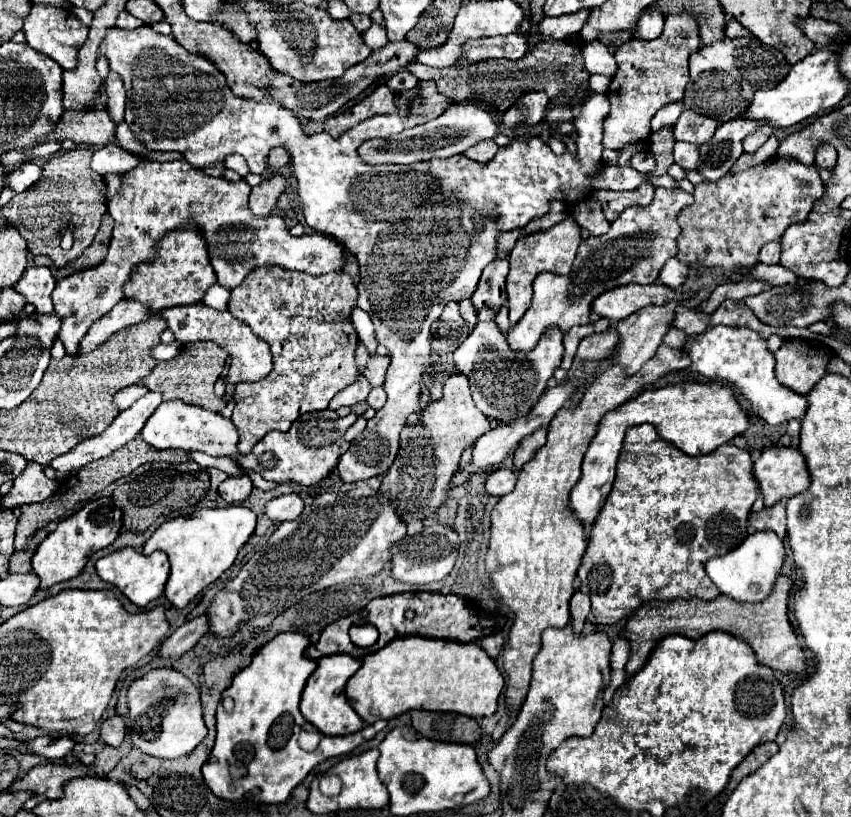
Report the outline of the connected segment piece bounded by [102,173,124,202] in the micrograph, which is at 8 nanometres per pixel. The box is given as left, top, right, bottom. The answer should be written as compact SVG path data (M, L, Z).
M109 173L108 176L104 176L104 182L106 182L106 188L104 188L104 198L106 202L116 194L116 190L120 190L120 184L122 184L122 178L124 174L113 174Z

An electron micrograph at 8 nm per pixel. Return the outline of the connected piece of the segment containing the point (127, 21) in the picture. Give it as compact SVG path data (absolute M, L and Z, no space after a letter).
M126 10L118 16L118 28L122 28L122 30L136 30L136 28L140 28L140 26L144 26L144 22L142 22L142 20L136 20L136 18L130 16Z

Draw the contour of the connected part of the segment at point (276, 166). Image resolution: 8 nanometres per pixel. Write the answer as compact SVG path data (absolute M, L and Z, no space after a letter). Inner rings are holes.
M272 148L270 156L268 156L268 172L276 174L288 162L290 162L290 158L288 158L288 152L284 148Z

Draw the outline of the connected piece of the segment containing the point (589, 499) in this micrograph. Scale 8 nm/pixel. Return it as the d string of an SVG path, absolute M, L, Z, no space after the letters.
M688 382L686 386L668 385L658 390L644 390L636 398L628 400L620 408L608 412L588 446L588 452L582 462L582 478L574 486L570 494L570 506L576 518L590 528L598 518L604 500L612 490L612 482L616 476L616 464L620 456L620 448L624 442L624 434L628 428L638 424L652 424L658 428L658 434L672 442L676 448L686 452L688 456L702 456L714 452L718 446L730 442L732 438L744 434L750 426L748 412L738 404L736 394L730 386L724 384L700 384Z

